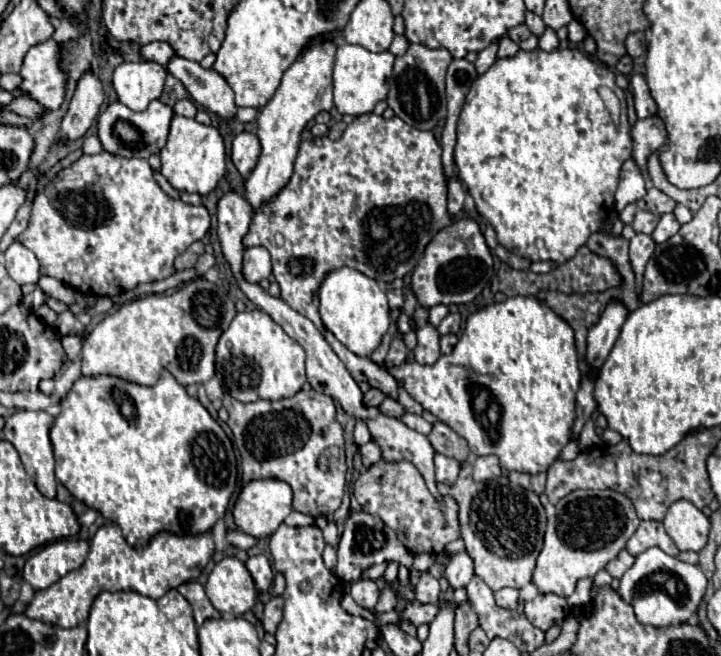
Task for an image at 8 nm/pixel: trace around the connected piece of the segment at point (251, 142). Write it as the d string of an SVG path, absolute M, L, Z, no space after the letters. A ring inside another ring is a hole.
M240 133L232 143L232 161L242 177L248 177L260 159L260 141L254 133Z

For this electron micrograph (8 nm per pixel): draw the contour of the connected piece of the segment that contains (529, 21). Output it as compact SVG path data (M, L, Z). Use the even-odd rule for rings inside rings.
M526 11L526 25L528 25L528 29L530 29L534 35L542 35L542 31L546 29L542 17L538 17L538 15L532 13L532 11Z

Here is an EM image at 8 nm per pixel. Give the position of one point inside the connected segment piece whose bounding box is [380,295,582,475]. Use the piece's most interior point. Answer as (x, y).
(508, 388)

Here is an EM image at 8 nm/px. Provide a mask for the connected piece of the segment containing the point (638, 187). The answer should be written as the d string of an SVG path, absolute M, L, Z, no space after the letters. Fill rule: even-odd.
M628 159L622 165L622 173L620 173L620 185L616 191L616 211L620 213L626 205L638 203L644 195L646 195L644 177L642 177L640 169L636 167L636 163L632 159Z

